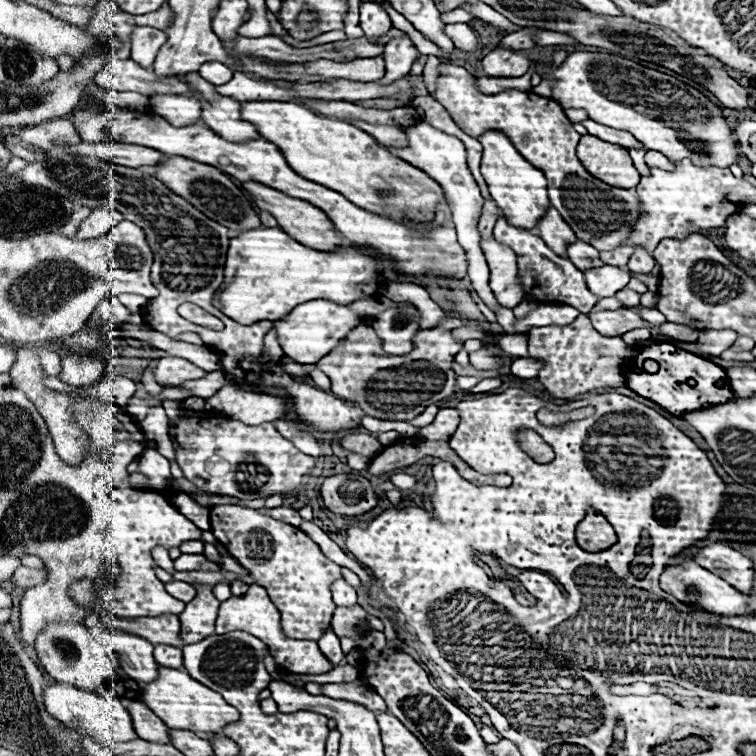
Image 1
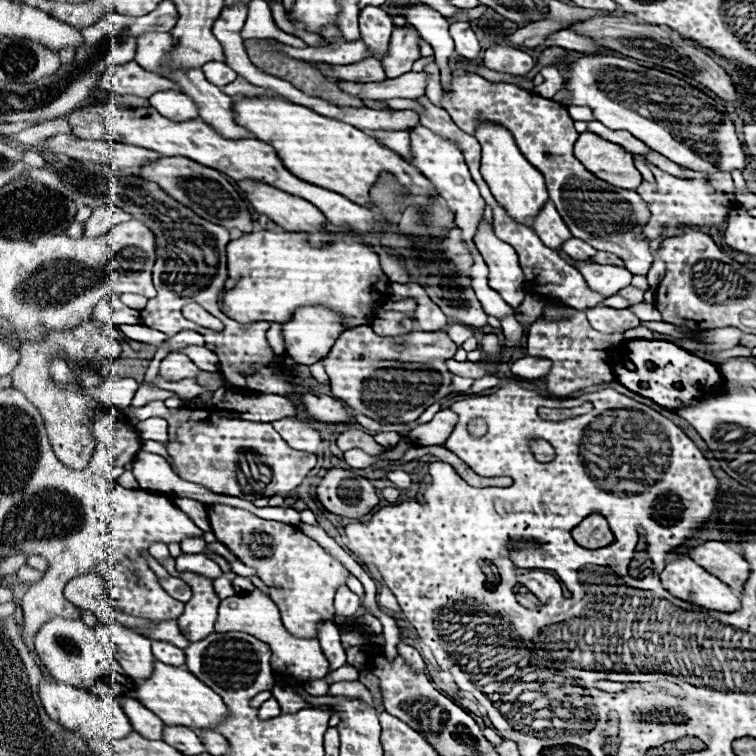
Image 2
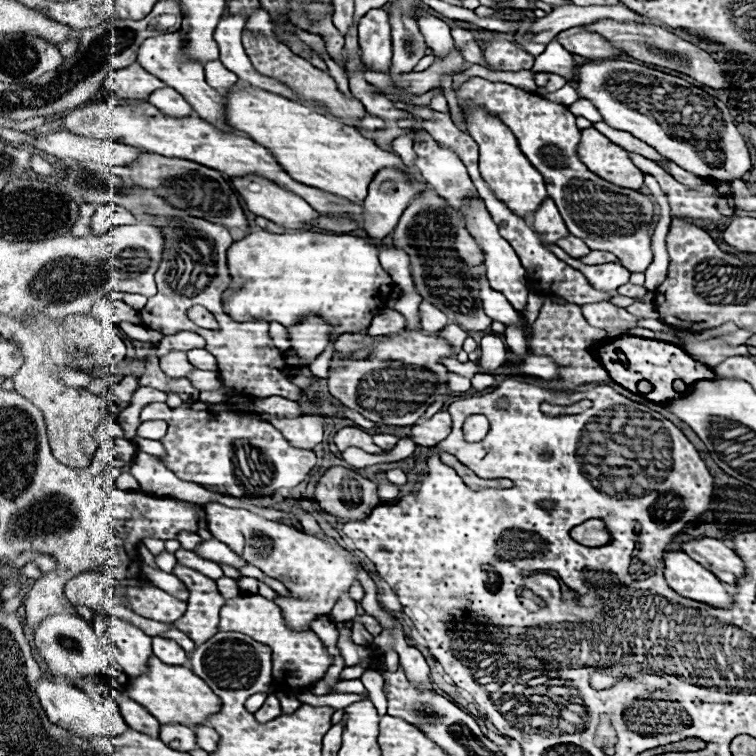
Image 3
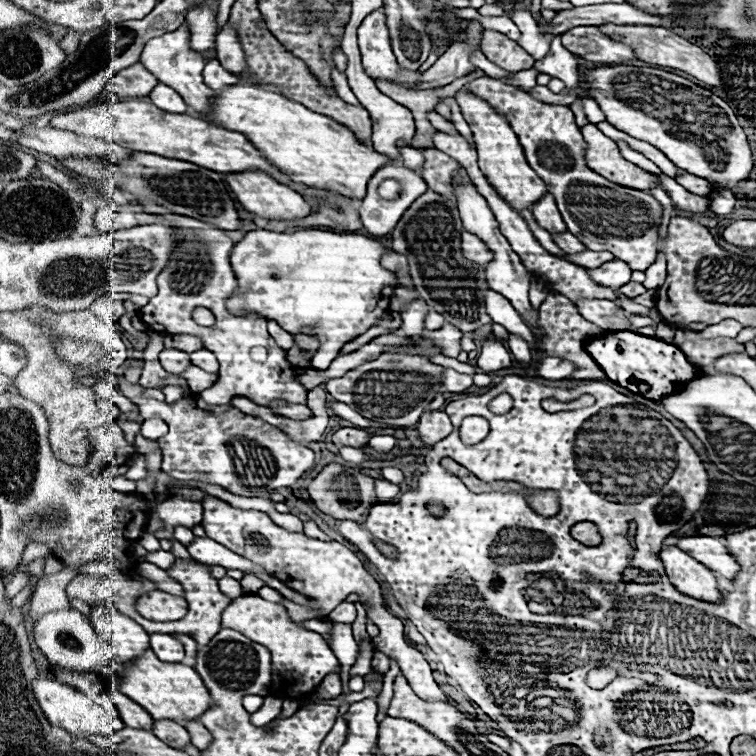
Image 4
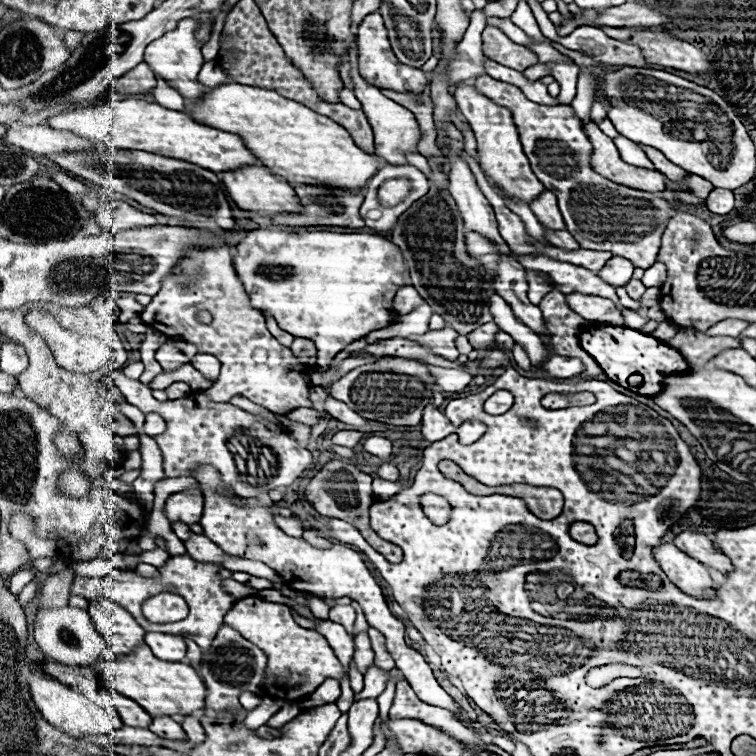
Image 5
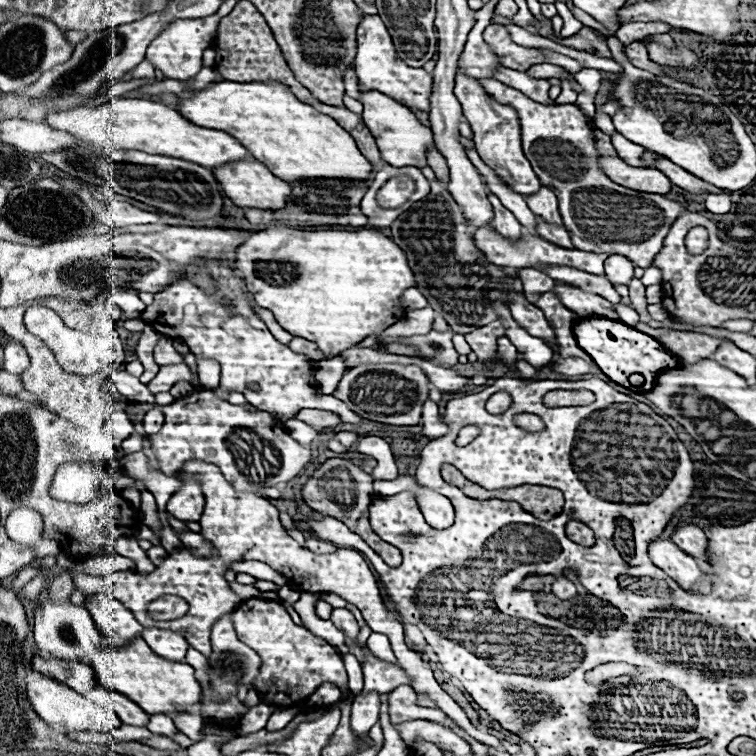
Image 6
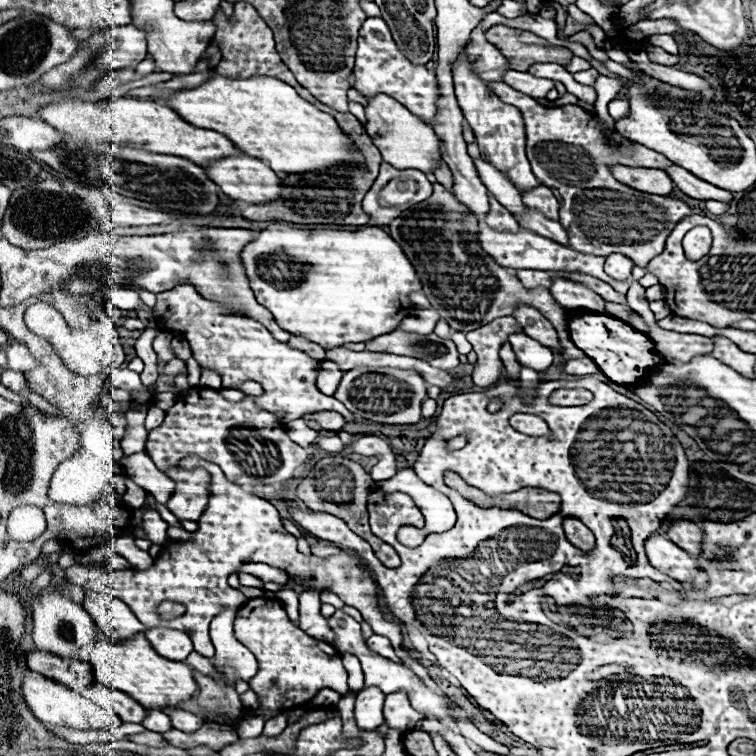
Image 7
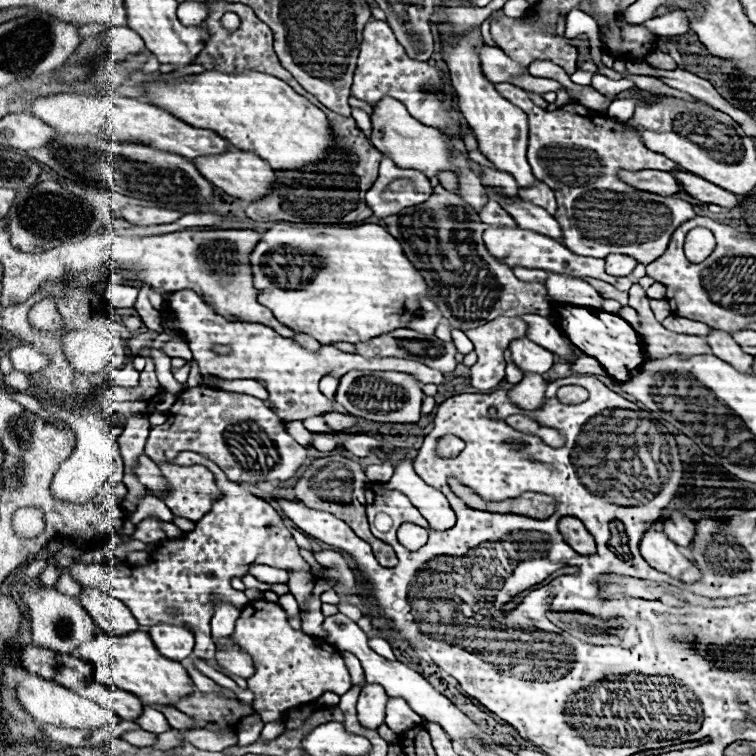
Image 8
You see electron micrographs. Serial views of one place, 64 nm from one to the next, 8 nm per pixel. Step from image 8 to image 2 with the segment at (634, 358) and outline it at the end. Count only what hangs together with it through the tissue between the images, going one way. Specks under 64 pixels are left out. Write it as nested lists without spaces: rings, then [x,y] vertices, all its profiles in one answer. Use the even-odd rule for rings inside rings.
[[[628,340],[624,346],[612,354],[612,370],[620,384],[624,384],[628,390],[654,400],[656,404],[676,410],[682,406],[696,404],[698,398],[702,398],[706,392],[722,392],[726,380],[722,380],[722,374],[718,372],[718,366],[710,364],[708,360],[702,360],[700,356],[682,350],[674,346],[672,342],[664,340]],[[648,362],[656,364],[654,370],[648,368]],[[646,384],[646,388],[642,386]],[[676,384],[682,384],[682,390],[676,388]]]

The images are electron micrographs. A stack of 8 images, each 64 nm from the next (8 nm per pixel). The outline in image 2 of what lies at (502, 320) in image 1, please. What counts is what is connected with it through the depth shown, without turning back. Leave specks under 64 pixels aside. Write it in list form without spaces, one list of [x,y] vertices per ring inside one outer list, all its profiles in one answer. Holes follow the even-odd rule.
[[[506,316],[506,318],[502,318],[500,322],[502,322],[502,332],[504,332],[506,340],[512,340],[512,342],[520,344],[522,338],[524,338],[524,330],[522,330],[522,326],[516,322],[516,318],[514,318],[514,316]]]

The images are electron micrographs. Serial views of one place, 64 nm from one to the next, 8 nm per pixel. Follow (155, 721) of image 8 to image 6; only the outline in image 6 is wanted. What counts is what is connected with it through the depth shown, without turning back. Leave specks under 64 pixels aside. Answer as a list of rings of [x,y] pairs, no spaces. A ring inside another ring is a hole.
[[[152,714],[146,728],[150,732],[154,732],[154,734],[162,734],[162,736],[168,736],[168,738],[178,734],[178,728],[174,726],[174,720],[170,716],[166,716],[166,714]]]

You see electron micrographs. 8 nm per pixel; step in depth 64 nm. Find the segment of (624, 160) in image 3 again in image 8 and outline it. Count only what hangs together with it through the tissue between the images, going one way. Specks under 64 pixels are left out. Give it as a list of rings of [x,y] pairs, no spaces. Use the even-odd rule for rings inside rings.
[[[662,170],[618,172],[618,178],[626,180],[626,184],[630,184],[638,190],[660,194],[660,196],[672,196],[678,192],[678,182],[674,180],[674,176],[670,172],[662,172]]]

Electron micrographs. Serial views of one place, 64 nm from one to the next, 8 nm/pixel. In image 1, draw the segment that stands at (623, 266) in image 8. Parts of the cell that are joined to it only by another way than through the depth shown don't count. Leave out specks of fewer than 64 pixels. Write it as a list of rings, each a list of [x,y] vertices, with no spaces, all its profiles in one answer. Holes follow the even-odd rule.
[[[616,266],[590,268],[584,274],[586,274],[586,284],[590,292],[594,292],[598,298],[610,298],[622,288],[626,288],[626,284],[630,282],[630,274]]]

